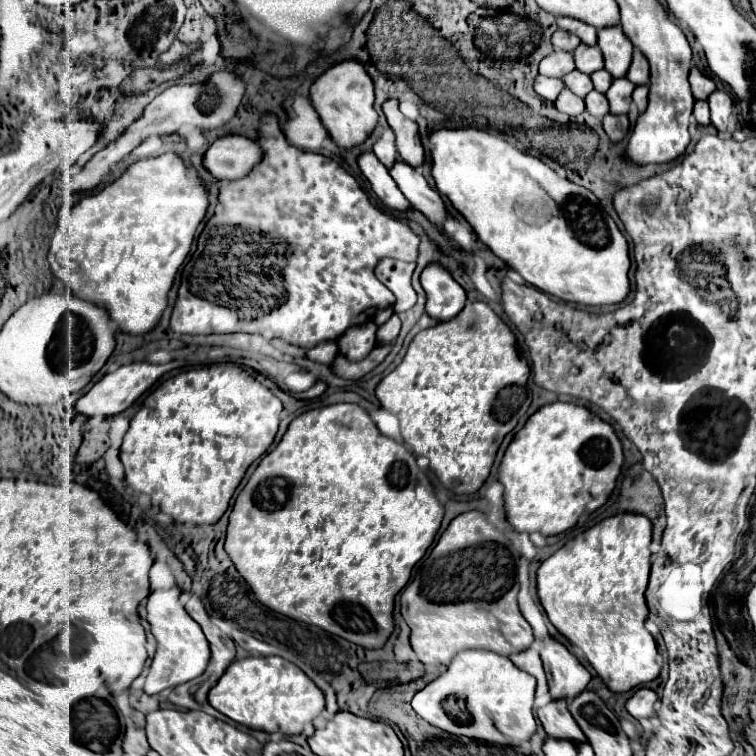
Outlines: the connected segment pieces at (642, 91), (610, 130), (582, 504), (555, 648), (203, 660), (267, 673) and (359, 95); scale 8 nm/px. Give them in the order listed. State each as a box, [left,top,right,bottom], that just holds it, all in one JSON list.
[[633,85,649,111],[603,113,629,141],[499,401,623,535],[539,637,591,701],[143,585,209,695],[209,657,325,735],[311,59,377,149]]

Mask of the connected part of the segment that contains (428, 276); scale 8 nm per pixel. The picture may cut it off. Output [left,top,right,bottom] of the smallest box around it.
[421,263,465,321]

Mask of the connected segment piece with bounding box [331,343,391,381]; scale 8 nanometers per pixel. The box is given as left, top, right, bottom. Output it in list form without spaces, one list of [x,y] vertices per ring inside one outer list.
[[[391,343],[387,345],[377,345],[365,359],[361,361],[349,361],[343,353],[337,353],[333,363],[331,363],[331,369],[337,377],[343,377],[343,379],[349,379],[349,381],[357,381],[361,377],[365,377],[369,371],[373,371],[391,351]]]

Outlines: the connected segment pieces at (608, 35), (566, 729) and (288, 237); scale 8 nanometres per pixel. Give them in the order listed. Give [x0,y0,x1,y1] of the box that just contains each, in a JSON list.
[[597,25,633,79],[537,703,587,743],[169,115,419,349]]

